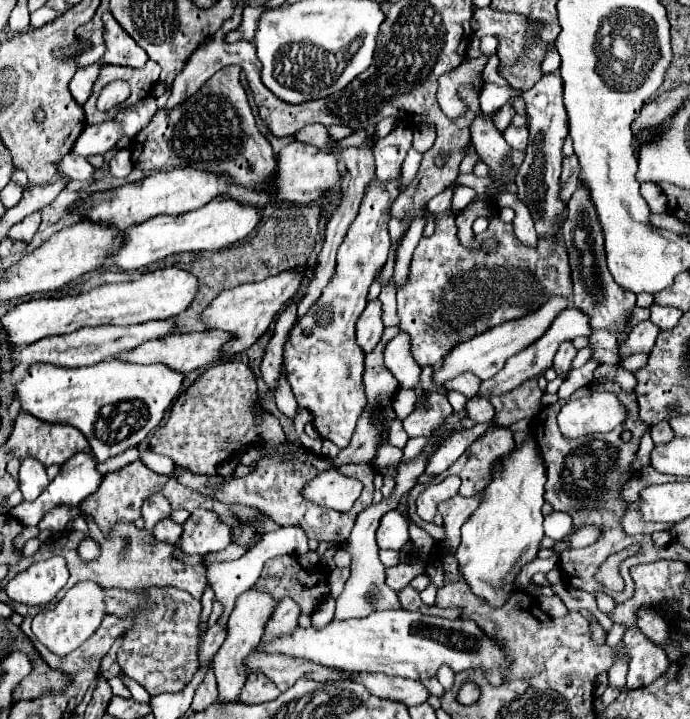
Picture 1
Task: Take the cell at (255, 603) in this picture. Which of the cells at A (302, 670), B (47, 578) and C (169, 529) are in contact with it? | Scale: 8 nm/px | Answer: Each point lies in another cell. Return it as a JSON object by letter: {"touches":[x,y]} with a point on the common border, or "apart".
{"A":{"touches":[244,661]},"B":"apart","C":"apart"}

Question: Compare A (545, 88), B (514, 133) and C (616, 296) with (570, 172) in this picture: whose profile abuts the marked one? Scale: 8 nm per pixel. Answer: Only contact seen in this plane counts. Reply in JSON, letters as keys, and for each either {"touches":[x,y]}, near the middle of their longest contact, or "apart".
{"A":{"touches":[559,182]},"B":"apart","C":{"touches":[573,192]}}

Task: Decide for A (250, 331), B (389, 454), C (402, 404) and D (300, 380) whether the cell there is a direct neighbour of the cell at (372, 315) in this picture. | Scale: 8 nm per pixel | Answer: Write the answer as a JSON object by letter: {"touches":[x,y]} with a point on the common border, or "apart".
{"A":"apart","B":"apart","C":"apart","D":{"touches":[355,330]}}

